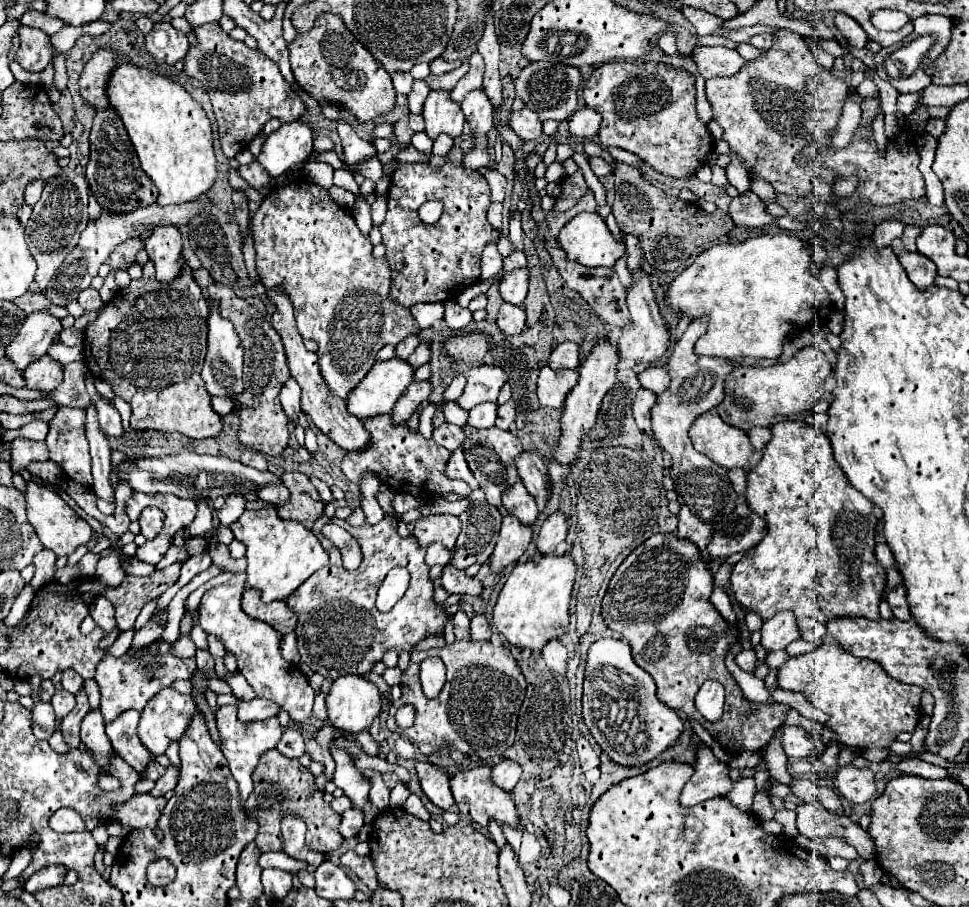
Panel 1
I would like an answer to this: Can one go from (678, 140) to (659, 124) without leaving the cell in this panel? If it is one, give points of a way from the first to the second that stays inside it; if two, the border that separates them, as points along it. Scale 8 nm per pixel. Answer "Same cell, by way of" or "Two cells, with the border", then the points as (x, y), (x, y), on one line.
Same cell, by way of (679, 135)

